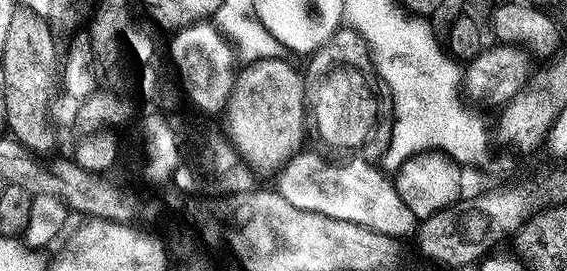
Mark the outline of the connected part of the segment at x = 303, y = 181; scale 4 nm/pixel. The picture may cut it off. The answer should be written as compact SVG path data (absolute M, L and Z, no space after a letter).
M300 149L295 152L286 162L278 168L279 183L277 190L285 201L297 205L297 209L305 209L309 213L321 213L325 217L333 217L341 221L353 221L362 227L373 229L382 235L393 235L402 237L408 235L416 228L417 220L413 213L409 211L409 206L405 205L394 182L378 166L366 163L363 157L347 157L344 163L334 163L331 159L326 159L323 155L318 155L315 151Z

